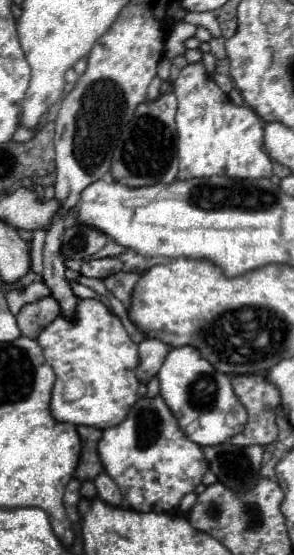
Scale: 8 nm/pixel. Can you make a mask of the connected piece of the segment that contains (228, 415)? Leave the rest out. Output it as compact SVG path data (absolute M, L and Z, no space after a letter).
M195 346L171 348L157 378L161 384L161 396L163 400L167 400L171 412L177 416L179 426L199 446L221 444L235 432L239 432L239 428L243 428L247 414L233 394L231 378L217 372Z

